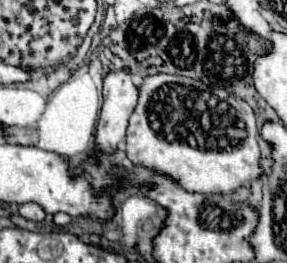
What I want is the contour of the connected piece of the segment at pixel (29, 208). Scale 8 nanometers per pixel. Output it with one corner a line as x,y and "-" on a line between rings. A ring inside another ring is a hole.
33,202
21,204
21,206
19,206
19,214
21,214
23,218
27,218
27,220
33,220
33,222
43,222
43,220
45,220
43,208
41,208
39,204
33,204

